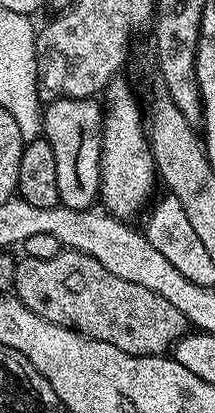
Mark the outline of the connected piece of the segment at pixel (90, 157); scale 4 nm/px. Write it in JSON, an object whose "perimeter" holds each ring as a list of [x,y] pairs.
{"perimeter":[[[59,96],[44,105],[43,138],[51,150],[55,150],[55,171],[59,182],[60,205],[63,207],[83,211],[92,209],[98,203],[101,194],[102,123],[102,105],[93,98],[84,100]]]}

